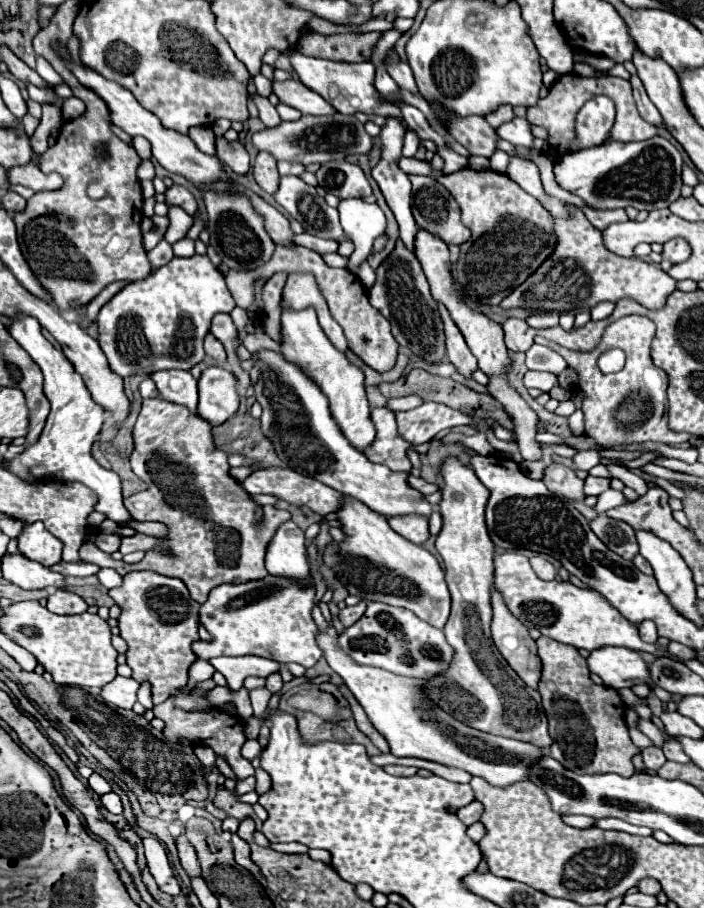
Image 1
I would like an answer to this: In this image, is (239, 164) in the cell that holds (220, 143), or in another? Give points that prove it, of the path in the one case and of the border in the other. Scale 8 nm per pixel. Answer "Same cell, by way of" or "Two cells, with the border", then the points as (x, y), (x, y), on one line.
Same cell, by way of (229, 154)

